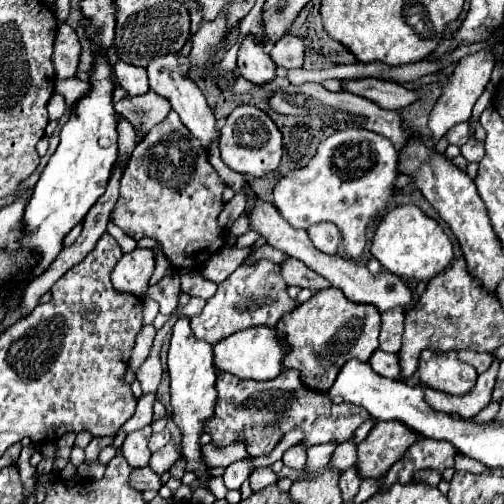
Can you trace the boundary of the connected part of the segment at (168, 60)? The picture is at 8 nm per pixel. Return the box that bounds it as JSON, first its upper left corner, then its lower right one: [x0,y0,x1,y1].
[148,54,220,152]

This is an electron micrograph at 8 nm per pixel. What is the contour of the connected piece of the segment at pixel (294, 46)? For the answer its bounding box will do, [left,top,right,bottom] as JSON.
[270,32,304,68]

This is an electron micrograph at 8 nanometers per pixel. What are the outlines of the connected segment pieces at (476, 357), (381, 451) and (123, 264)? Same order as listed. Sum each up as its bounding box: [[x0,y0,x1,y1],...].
[[456,350,492,374],[356,420,418,478],[112,248,154,298]]

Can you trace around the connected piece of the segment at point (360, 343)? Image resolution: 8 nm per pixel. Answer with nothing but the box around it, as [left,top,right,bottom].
[276,288,380,392]

